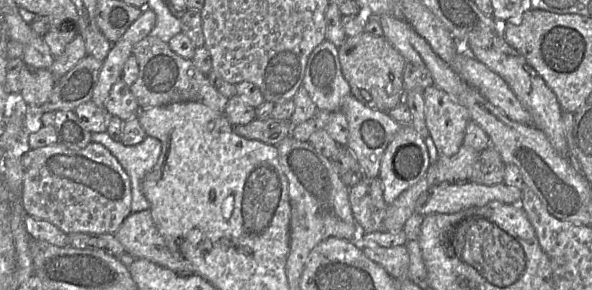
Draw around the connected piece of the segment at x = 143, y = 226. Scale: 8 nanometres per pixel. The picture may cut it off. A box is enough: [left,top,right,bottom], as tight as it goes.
[115,210,192,274]

